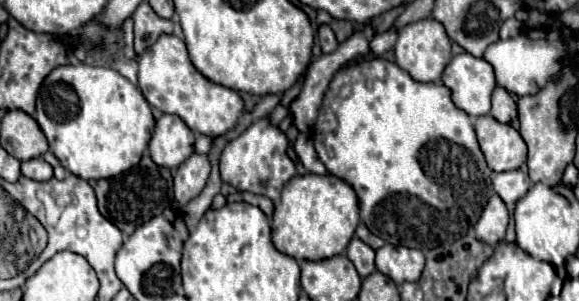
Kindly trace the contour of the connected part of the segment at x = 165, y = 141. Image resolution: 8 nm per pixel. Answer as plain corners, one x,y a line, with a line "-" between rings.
163,114
149,142
151,160
163,168
177,168
193,154
193,142
193,132
179,116

